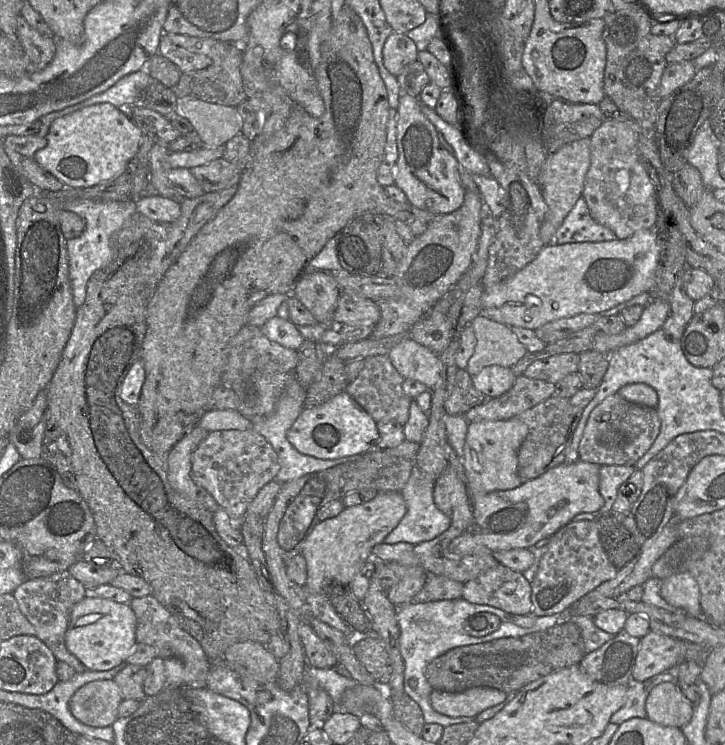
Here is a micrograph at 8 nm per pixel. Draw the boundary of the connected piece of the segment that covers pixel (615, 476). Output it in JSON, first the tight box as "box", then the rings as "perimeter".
{"box":[593,465,635,518],"perimeter":[[[601,465],[599,470],[599,492],[604,499],[604,505],[597,513],[593,513],[596,518],[600,515],[613,513],[611,508],[615,502],[617,491],[635,471],[634,466],[622,465]]]}

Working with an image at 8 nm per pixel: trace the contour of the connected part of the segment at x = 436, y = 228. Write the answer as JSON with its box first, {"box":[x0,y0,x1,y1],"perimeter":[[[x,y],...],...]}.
{"box":[370,192,482,339],"perimeter":[[[466,192],[464,203],[459,209],[449,214],[436,215],[421,236],[406,244],[405,254],[392,276],[396,284],[396,295],[376,302],[381,316],[370,339],[408,332],[458,283],[469,269],[478,246],[482,205],[479,192]]]}

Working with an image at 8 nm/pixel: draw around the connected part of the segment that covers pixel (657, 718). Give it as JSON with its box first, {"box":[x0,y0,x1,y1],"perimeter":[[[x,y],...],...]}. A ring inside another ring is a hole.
{"box":[645,682,693,728],"perimeter":[[[663,682],[649,693],[645,709],[649,720],[663,725],[681,728],[693,715],[693,704],[682,694],[676,682]]]}

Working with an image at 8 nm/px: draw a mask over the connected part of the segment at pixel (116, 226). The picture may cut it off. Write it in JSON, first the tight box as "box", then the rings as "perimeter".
{"box":[62,199,138,308],"perimeter":[[[76,199],[63,202],[62,210],[76,213],[85,222],[83,233],[77,238],[67,240],[66,243],[73,301],[78,308],[85,301],[87,283],[92,274],[115,260],[113,236],[121,229],[124,222],[138,211],[134,199],[125,201]]]}

